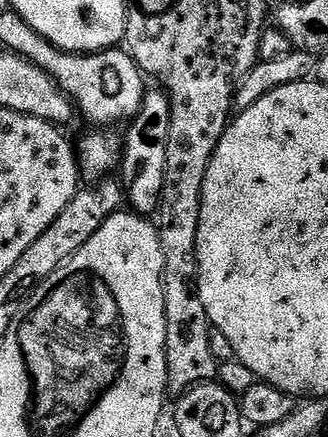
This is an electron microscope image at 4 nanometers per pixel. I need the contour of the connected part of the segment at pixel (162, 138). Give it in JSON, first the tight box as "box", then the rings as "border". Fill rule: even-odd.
{"box":[119,88,171,218],"border":[[[153,88],[146,92],[139,111],[128,122],[129,130],[126,131],[125,137],[123,136],[123,156],[119,162],[119,173],[122,173],[120,176],[127,182],[128,208],[147,218],[152,218],[161,207],[163,183],[167,171],[167,139],[171,136],[169,94],[164,88]]]}

